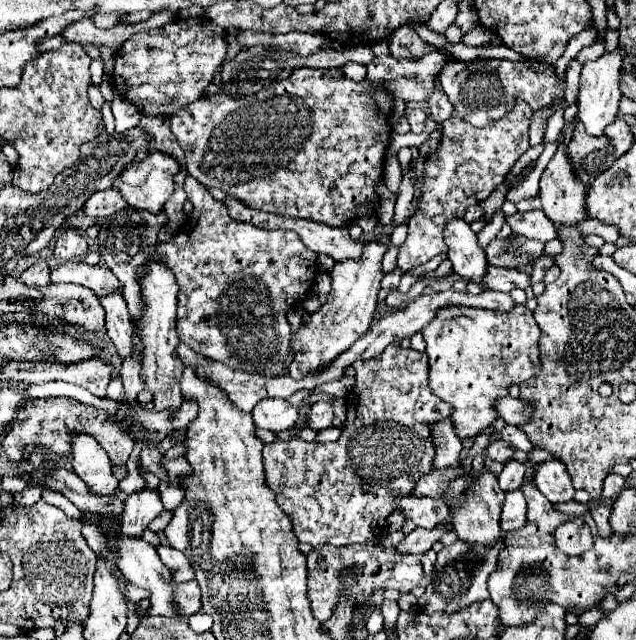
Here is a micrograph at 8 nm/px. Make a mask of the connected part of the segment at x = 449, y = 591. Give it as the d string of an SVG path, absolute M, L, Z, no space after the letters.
M502 538L498 540L498 544L494 548L478 548L474 544L466 544L466 542L458 540L456 544L440 550L438 560L434 564L432 580L426 586L426 592L418 598L418 608L424 610L424 614L432 616L436 610L458 612L478 600L490 598L488 576L494 572L500 548L502 548Z

